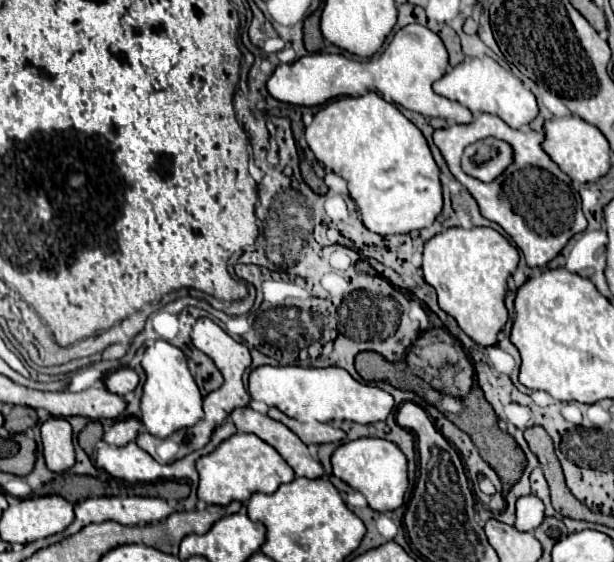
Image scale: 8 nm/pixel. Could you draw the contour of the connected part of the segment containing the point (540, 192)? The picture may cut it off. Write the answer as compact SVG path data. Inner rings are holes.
M479 114L471 124L455 124L451 128L435 130L433 134L433 142L441 150L451 174L477 200L483 218L497 222L513 238L517 248L525 254L529 268L539 268L551 262L563 250L571 236L587 228L581 200L575 198L575 192L571 188L571 178L555 164L551 164L551 158L541 146L543 140L543 132L515 130L493 114ZM489 136L509 142L515 152L515 162L497 180L493 180L491 184L483 184L461 170L461 154L469 144Z

